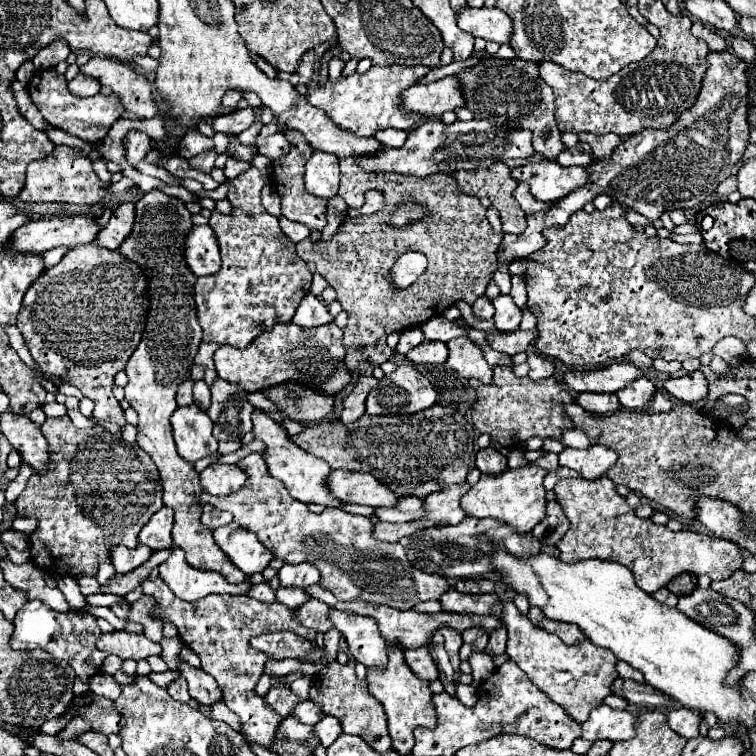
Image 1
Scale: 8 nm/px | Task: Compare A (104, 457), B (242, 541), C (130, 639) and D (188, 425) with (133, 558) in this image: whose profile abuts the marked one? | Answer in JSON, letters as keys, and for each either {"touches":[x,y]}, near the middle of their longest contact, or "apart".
{"A":{"touches":[124,546]},"B":"apart","C":"apart","D":"apart"}

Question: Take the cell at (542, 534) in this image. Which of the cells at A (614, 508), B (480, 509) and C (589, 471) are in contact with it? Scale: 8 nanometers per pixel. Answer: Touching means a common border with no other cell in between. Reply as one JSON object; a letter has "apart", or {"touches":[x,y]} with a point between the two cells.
{"A":{"touches":[566,518]},"B":{"touches":[542,519]},"C":"apart"}

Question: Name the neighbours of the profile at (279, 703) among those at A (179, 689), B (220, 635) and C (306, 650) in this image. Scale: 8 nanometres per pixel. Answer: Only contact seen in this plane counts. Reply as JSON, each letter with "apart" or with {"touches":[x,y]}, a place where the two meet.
{"A":"apart","B":{"touches":[272,708]},"C":"apart"}

